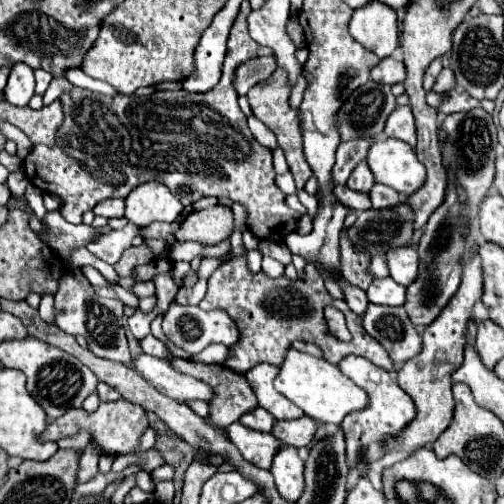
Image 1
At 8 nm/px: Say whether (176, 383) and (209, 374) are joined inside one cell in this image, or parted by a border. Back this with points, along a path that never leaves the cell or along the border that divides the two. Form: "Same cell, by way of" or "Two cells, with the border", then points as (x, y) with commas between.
Two cells, with the border (169, 359), (169, 363), (176, 371), (183, 375), (190, 375), (211, 387), (214, 396), (208, 402)

